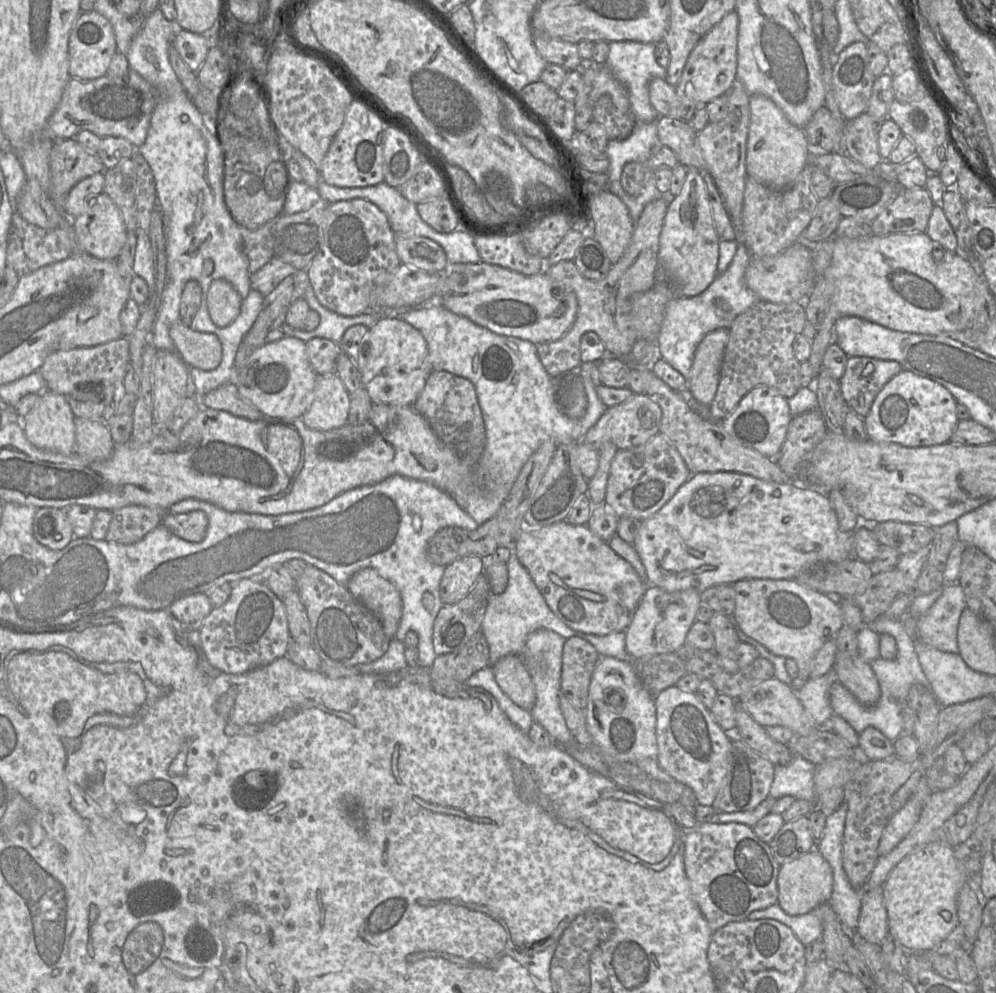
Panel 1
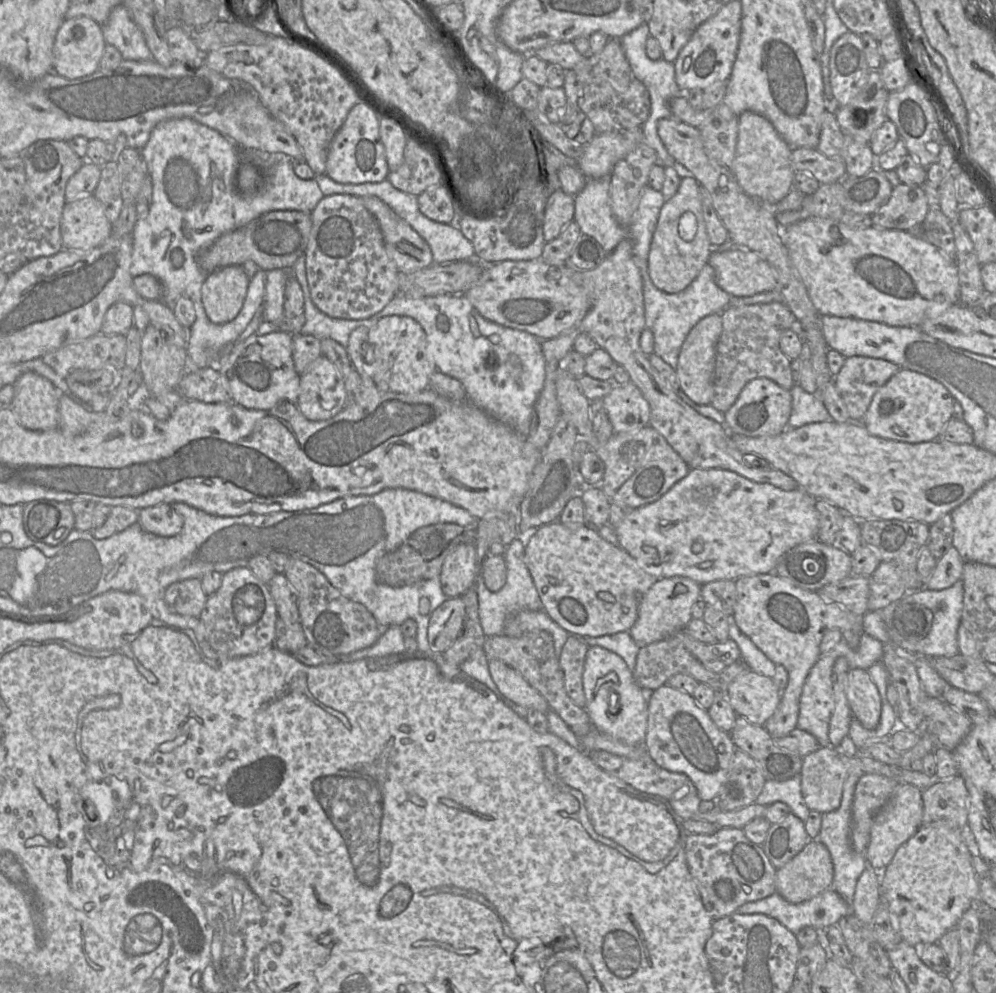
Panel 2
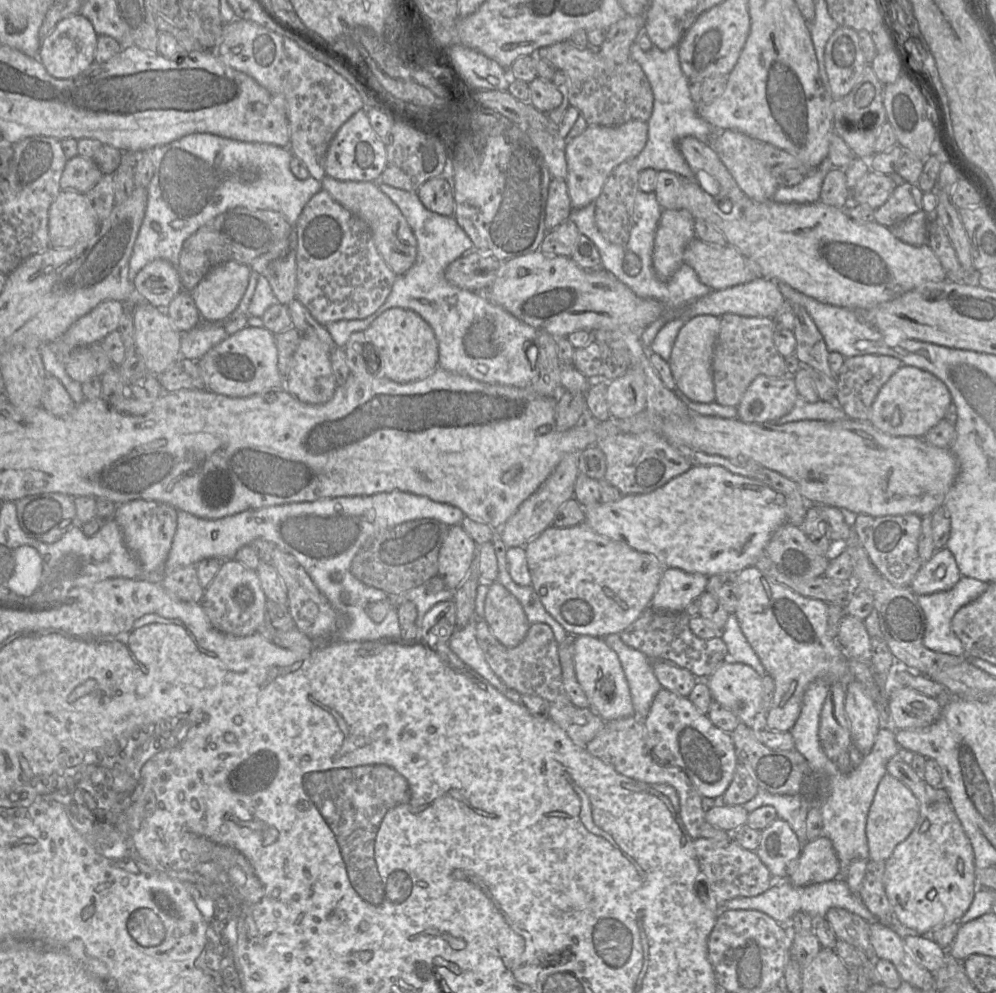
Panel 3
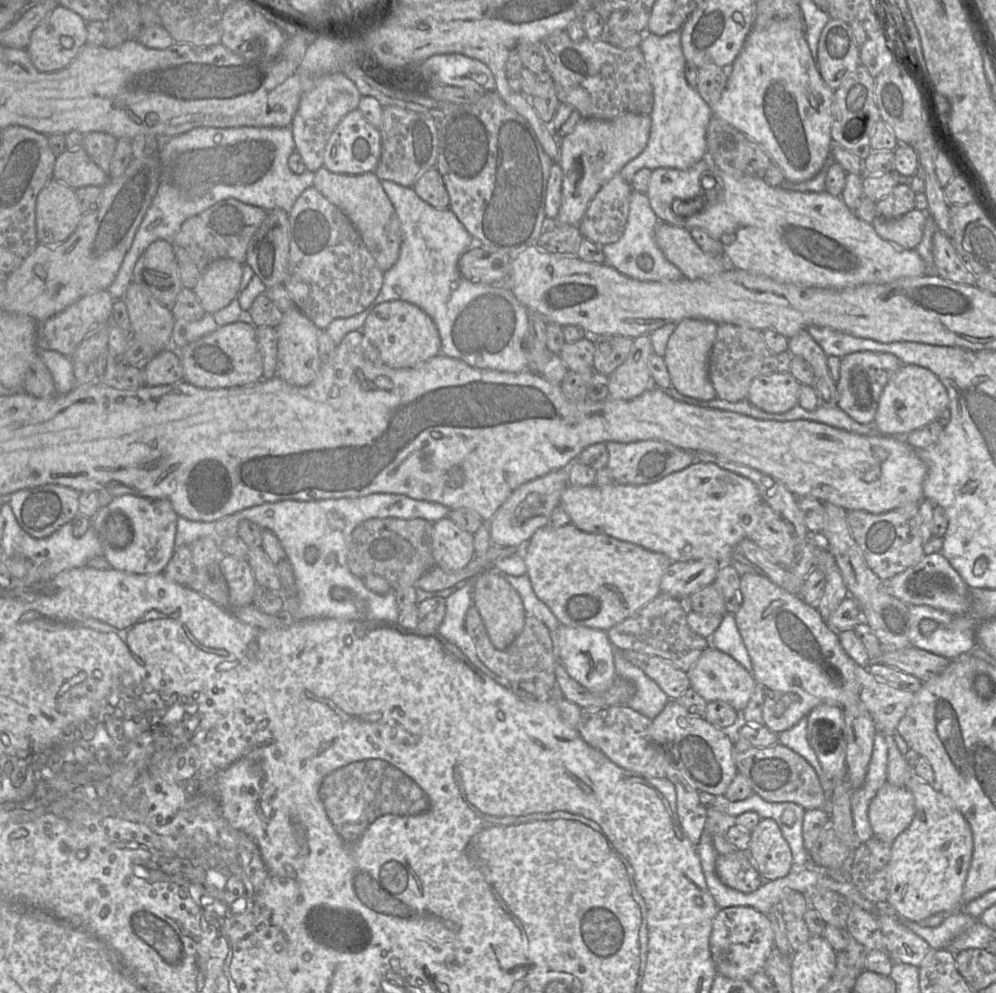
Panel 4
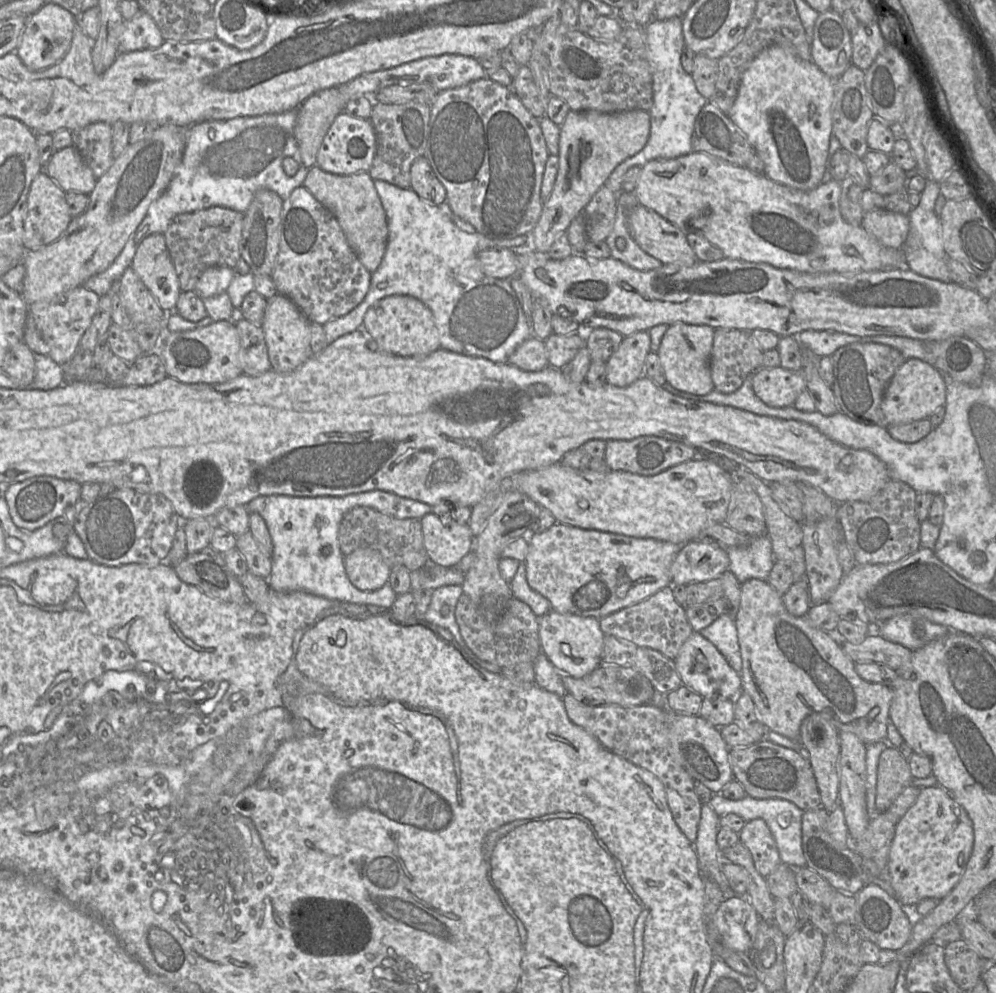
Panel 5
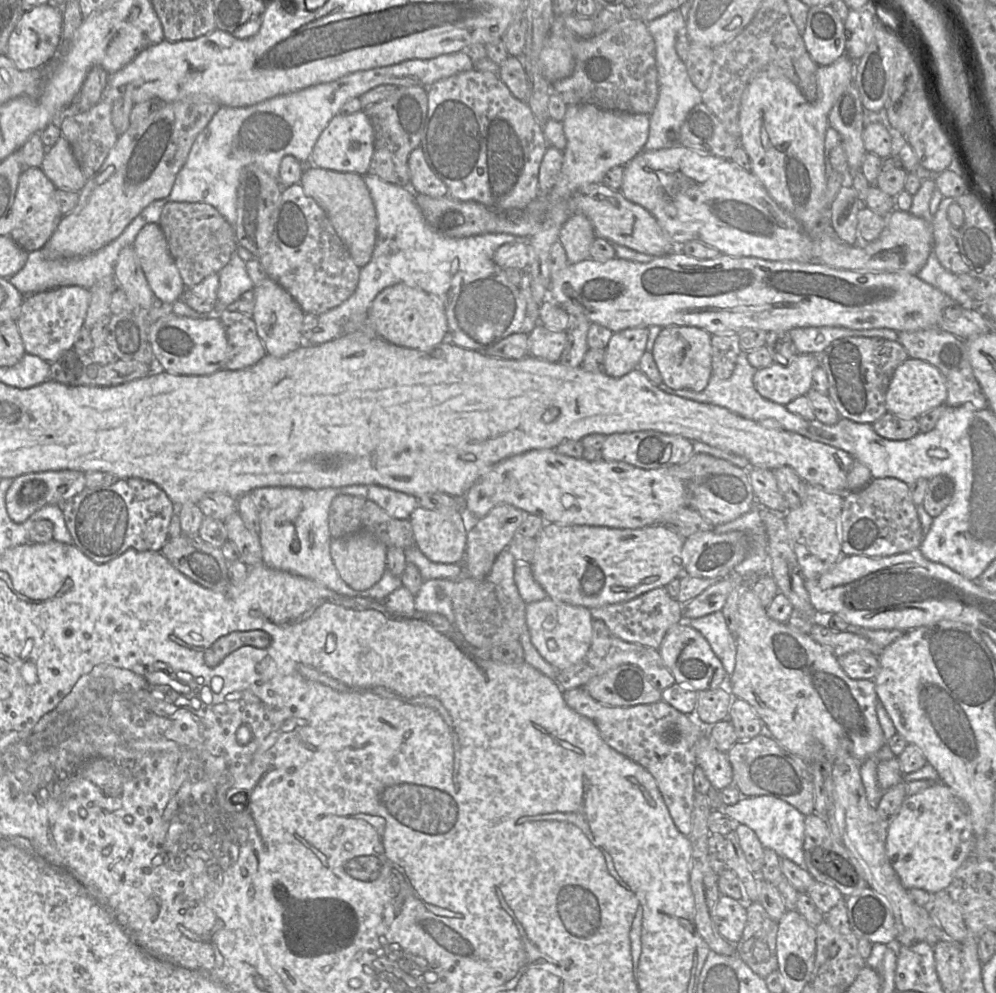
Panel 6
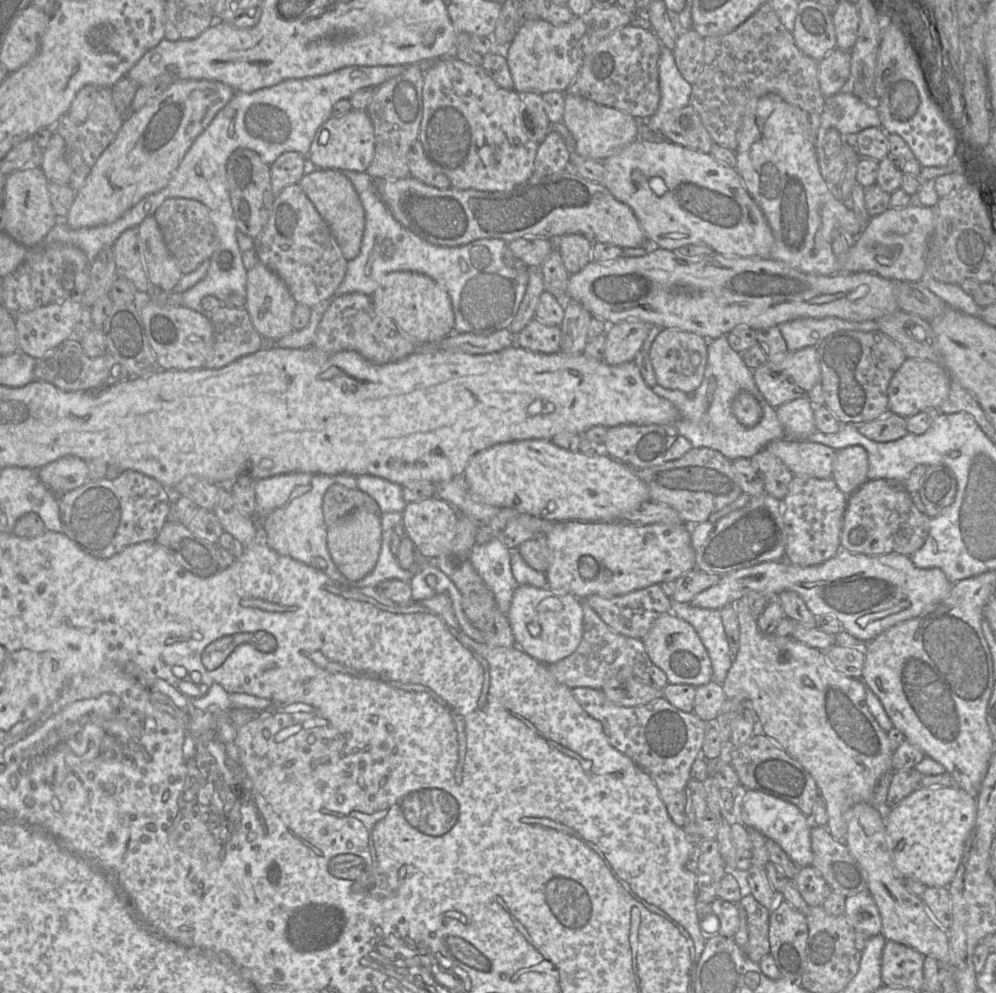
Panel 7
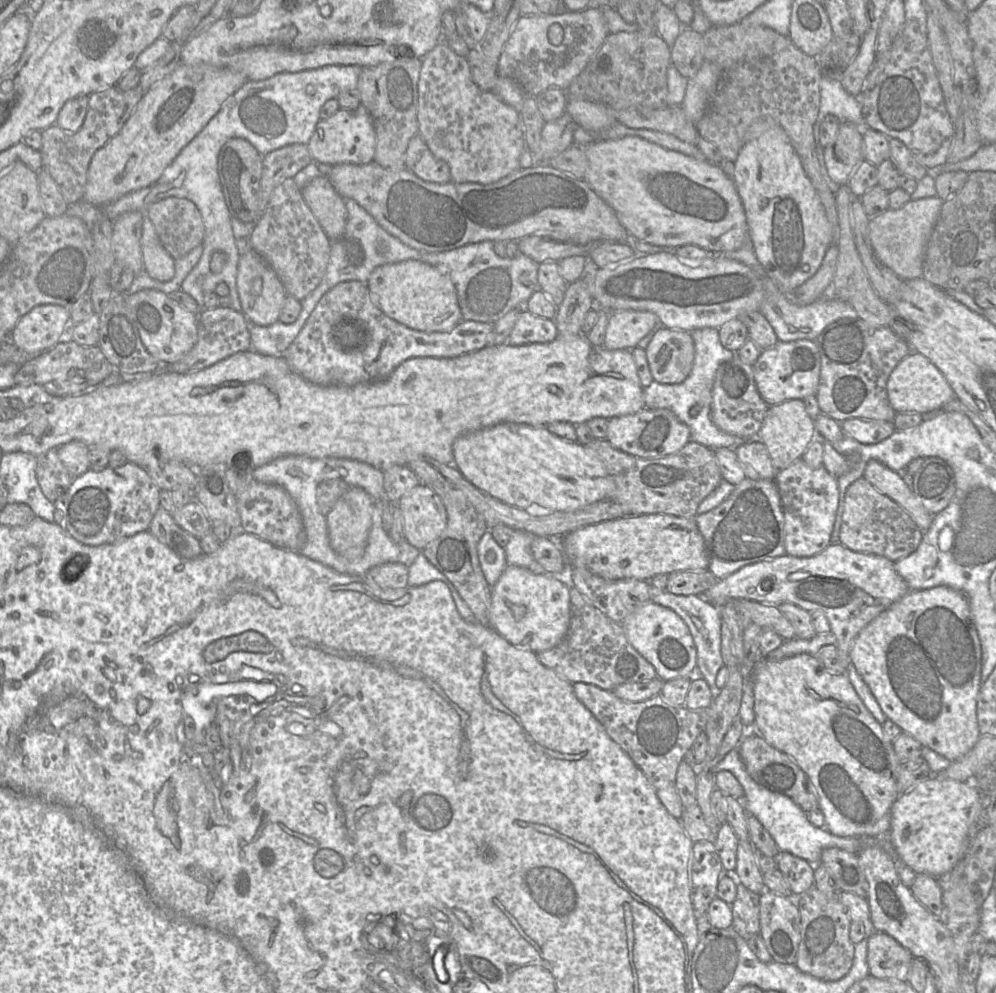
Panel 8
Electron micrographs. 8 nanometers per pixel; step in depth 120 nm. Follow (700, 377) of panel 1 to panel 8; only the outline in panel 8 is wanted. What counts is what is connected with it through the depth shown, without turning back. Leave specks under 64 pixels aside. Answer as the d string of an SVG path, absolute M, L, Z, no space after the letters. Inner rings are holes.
M663 327L647 346L646 356L653 379L661 384L678 384L690 374L695 346L690 332Z

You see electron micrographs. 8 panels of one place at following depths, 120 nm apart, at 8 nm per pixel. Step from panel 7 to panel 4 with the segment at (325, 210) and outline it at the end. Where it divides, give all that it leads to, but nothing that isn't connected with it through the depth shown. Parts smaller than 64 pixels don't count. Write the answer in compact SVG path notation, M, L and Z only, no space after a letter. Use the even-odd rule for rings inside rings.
M321 167L315 172L313 187L348 217L379 269L384 273L388 271L398 260L402 230L397 213L375 173L342 175Z

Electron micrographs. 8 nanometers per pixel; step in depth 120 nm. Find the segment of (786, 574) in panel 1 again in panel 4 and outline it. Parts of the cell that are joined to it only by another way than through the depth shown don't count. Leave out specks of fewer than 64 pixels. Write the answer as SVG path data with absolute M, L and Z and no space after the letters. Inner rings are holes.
M696 460L688 467L650 484L569 485L562 492L559 505L569 515L571 524L583 532L605 534L636 544L662 553L672 562L711 558L724 565L732 563L732 552L736 545L757 527L762 517L762 503L758 489L748 478L723 469L716 463Z

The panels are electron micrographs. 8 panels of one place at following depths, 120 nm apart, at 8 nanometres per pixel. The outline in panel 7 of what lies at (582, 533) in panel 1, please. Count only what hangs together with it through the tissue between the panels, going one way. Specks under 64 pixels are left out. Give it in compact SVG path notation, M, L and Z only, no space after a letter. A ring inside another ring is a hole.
M566 520L556 522L546 535L537 536L544 536L545 558L548 562L545 571L548 588L557 593L573 594L579 599L585 599L593 594L604 597L624 595L652 584L676 580L695 568L691 527L685 523L631 525L628 522Z

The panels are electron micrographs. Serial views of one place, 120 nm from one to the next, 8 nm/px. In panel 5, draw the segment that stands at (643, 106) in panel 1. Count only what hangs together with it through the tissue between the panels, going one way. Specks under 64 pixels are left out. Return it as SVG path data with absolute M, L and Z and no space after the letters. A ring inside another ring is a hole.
M682 17L665 20L653 18L646 26L647 59L653 77L653 105L649 115L650 136L645 147L636 155L620 163L604 186L615 193L622 191L626 172L632 167L642 167L655 159L673 159L693 151L691 138L697 115L707 103L696 89L692 76L681 65L681 53L685 46Z

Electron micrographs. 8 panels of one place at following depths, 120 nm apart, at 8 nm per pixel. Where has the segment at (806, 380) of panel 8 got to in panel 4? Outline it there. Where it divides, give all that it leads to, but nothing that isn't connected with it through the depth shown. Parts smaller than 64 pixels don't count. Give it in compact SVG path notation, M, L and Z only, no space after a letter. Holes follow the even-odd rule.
M788 372L759 375L750 384L747 400L768 413L784 413L798 404L800 383Z

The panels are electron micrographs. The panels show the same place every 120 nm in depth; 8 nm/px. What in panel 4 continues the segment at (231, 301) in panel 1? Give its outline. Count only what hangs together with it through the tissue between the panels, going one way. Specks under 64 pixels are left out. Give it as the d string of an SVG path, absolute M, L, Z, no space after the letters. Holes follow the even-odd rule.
M219 259L202 273L193 292L207 314L225 308L240 293L243 265L232 259Z

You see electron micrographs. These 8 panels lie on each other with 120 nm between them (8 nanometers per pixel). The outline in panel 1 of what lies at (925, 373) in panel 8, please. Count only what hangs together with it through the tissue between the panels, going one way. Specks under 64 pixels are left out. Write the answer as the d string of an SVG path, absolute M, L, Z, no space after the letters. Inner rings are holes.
M902 369L877 394L870 411L863 418L868 439L878 443L894 443L910 448L948 443L959 422L957 404L952 394L940 383Z

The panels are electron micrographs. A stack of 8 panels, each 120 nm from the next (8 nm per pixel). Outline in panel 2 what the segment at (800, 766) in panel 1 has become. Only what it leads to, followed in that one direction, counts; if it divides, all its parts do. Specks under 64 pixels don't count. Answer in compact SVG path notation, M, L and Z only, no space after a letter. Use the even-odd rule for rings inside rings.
M801 774L785 781L765 781L763 789L754 803L768 806L775 802L785 803L791 813L805 823L810 810L802 797Z

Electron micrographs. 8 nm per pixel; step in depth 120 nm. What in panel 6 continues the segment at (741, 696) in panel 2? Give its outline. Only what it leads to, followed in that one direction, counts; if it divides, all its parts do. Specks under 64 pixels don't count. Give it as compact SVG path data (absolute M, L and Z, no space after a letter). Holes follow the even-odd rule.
M684 623L673 625L665 634L657 649L666 667L673 674L677 684L685 685L696 691L725 687L730 677L719 658L713 652L703 635Z

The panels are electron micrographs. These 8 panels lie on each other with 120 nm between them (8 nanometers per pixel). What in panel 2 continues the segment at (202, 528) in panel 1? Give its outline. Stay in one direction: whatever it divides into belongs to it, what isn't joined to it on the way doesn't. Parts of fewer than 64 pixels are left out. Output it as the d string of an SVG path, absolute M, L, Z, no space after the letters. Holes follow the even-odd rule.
M159 504L138 510L138 524L147 532L171 537L179 534L184 520L171 504Z

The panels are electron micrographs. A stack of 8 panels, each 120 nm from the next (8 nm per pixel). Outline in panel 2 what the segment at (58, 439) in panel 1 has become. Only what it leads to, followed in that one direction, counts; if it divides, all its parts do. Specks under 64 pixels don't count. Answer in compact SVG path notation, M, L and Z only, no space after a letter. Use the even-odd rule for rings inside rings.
M25 372L13 383L14 397L9 407L20 424L32 431L59 429L59 400L63 392L47 378L35 373Z

